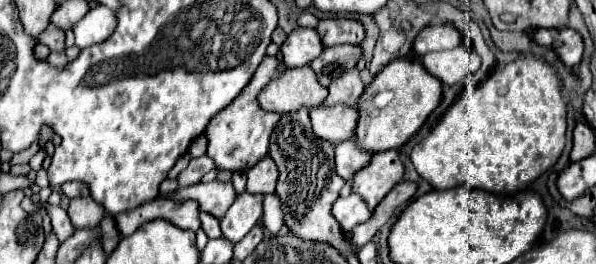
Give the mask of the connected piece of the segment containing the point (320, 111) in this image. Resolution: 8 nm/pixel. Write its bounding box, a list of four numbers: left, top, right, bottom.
[309,105,357,143]

